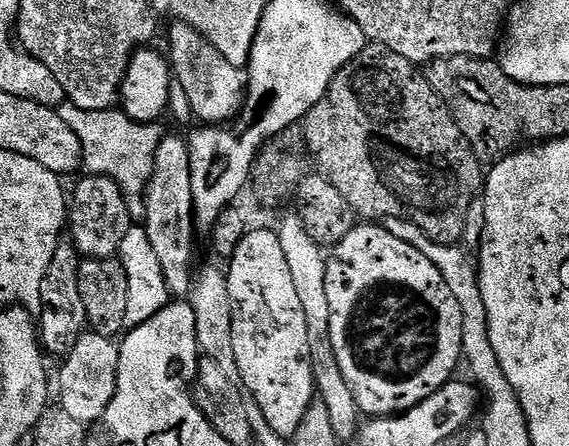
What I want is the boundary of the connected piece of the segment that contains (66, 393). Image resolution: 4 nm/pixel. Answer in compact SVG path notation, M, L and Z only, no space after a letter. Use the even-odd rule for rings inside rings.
M87 331L61 362L58 385L56 381L56 397L62 400L59 401L60 407L68 411L72 419L80 419L84 423L97 423L102 420L104 411L108 411L108 403L112 403L112 395L116 395L118 351L119 346L111 338Z

